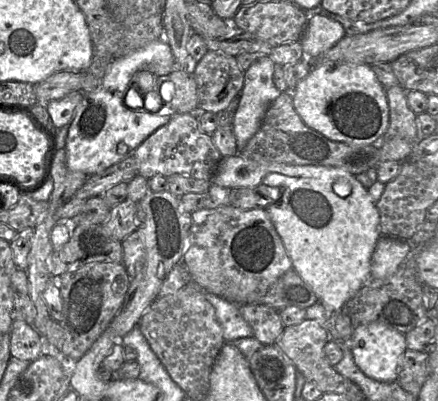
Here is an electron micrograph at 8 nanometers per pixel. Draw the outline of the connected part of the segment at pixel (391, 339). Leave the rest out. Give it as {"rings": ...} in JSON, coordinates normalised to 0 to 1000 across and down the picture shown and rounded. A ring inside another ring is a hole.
{"rings":[[[863,805],[813,815],[797,868],[813,913],[865,953],[906,948],[916,895],[929,873],[922,833]]]}

